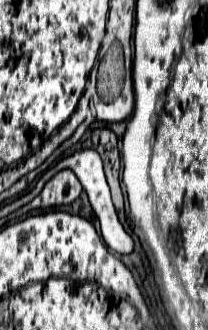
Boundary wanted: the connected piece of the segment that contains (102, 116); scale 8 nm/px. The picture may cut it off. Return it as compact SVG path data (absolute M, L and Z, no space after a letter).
M127 68L127 76L125 76L125 84L121 90L121 96L109 104L101 102L97 104L97 120L99 122L107 122L107 124L115 124L115 122L123 122L131 116L134 108L134 91L131 77L131 70Z

